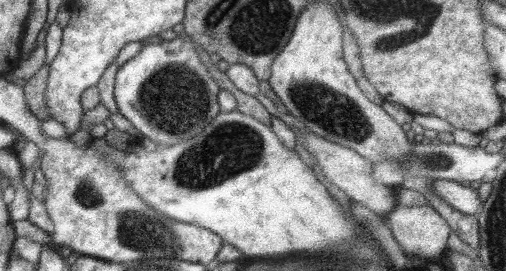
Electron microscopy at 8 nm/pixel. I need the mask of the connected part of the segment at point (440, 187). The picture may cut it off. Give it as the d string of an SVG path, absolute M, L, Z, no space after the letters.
M435 180L433 190L454 209L469 216L477 215L482 203L479 191L464 183L450 180Z

